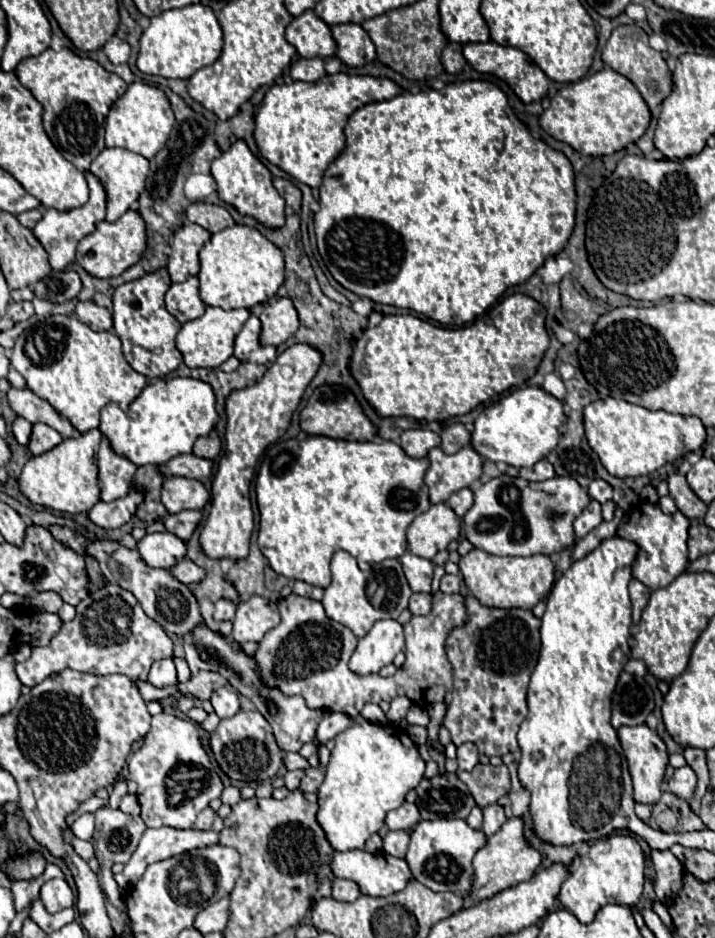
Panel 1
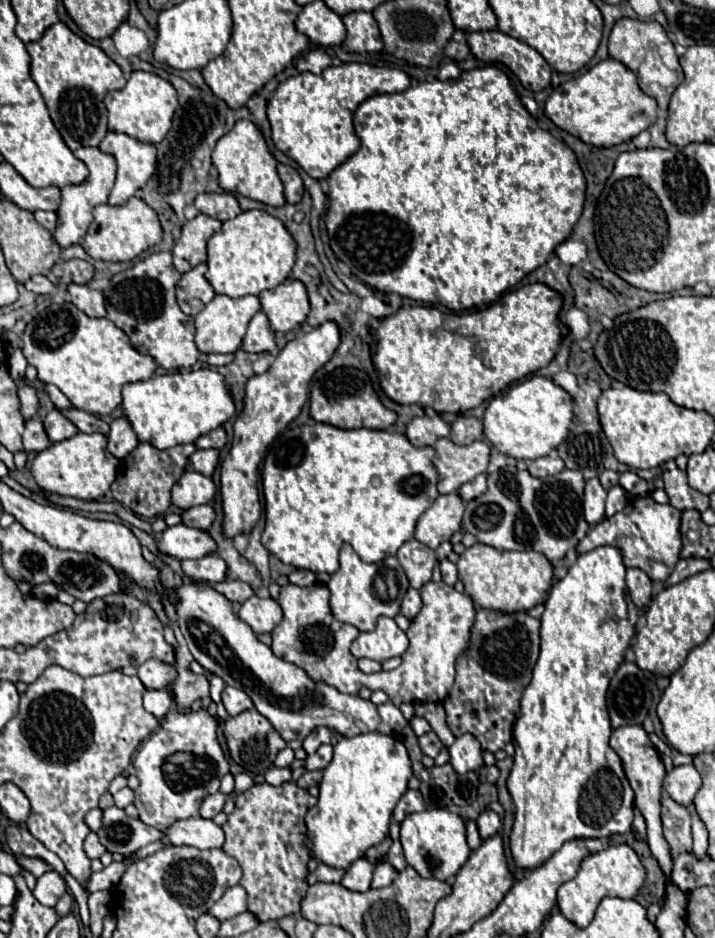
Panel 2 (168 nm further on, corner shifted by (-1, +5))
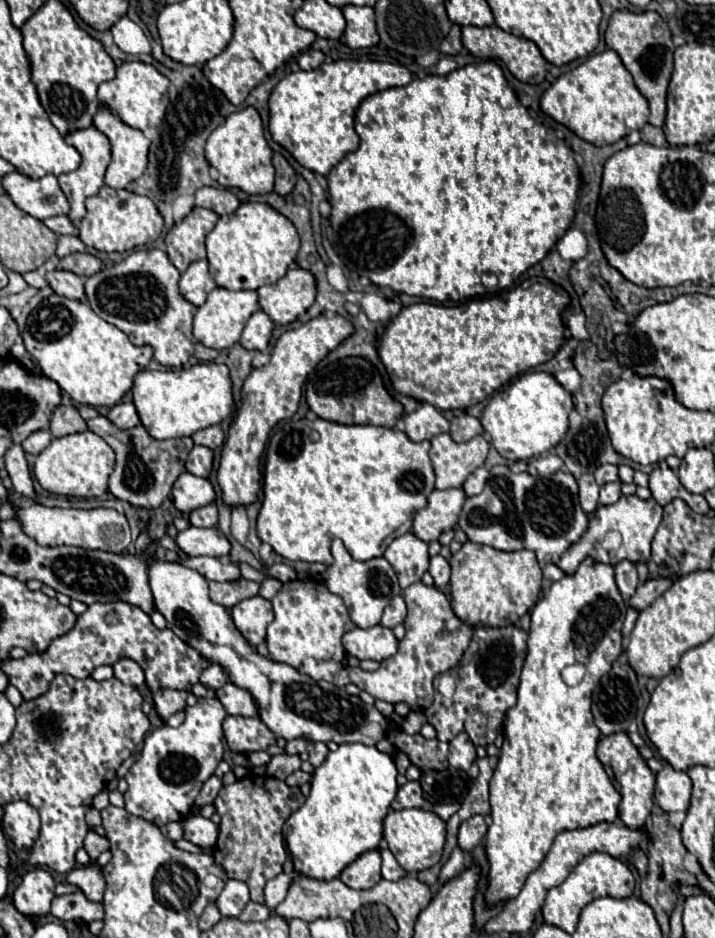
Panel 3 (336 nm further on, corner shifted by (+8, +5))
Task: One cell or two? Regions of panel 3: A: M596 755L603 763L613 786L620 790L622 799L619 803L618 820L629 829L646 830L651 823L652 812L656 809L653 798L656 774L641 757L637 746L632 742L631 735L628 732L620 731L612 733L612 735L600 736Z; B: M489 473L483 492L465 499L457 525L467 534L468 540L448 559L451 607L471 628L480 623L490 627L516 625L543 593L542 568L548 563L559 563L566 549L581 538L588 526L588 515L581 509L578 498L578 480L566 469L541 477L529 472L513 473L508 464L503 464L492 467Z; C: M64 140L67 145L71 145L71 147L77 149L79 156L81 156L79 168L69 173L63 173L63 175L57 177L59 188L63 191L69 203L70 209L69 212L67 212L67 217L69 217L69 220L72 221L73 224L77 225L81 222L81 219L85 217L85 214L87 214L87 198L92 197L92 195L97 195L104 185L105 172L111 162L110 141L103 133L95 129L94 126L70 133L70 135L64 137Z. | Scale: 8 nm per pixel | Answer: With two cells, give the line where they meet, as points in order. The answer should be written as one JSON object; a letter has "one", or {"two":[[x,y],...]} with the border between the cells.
{"A":"one","B":{"two":[[467,540],[506,551],[529,548],[534,553],[536,561],[541,568]]},"C":"one"}

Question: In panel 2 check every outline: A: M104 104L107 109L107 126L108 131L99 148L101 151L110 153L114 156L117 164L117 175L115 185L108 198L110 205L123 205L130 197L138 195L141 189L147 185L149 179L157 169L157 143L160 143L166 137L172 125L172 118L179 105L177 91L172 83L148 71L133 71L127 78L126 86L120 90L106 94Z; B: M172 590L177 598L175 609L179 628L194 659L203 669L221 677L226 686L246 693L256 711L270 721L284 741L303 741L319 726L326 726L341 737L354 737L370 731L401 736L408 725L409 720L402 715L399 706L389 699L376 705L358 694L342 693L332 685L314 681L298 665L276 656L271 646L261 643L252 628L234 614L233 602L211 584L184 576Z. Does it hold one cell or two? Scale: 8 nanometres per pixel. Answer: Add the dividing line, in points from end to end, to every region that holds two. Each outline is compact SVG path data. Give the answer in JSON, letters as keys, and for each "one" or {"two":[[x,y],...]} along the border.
{"A":{"two":[[109,130],[124,132],[138,140],[156,144]]},"B":"one"}

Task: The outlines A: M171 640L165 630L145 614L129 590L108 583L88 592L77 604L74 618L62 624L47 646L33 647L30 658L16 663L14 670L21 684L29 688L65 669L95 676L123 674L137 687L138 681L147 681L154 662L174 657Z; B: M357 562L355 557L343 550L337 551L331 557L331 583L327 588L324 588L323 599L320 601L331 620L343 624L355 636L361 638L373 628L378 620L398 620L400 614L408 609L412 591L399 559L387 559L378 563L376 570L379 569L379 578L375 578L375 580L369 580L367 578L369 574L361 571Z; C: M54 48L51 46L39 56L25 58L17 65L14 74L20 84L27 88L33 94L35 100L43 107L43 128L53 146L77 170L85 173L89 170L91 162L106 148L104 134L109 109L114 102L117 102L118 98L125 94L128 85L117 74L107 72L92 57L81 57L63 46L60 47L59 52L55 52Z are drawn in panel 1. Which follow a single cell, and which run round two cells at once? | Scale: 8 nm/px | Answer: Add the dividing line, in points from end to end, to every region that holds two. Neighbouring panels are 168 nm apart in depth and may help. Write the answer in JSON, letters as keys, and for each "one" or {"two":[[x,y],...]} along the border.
{"A":"one","B":"one","C":"one"}

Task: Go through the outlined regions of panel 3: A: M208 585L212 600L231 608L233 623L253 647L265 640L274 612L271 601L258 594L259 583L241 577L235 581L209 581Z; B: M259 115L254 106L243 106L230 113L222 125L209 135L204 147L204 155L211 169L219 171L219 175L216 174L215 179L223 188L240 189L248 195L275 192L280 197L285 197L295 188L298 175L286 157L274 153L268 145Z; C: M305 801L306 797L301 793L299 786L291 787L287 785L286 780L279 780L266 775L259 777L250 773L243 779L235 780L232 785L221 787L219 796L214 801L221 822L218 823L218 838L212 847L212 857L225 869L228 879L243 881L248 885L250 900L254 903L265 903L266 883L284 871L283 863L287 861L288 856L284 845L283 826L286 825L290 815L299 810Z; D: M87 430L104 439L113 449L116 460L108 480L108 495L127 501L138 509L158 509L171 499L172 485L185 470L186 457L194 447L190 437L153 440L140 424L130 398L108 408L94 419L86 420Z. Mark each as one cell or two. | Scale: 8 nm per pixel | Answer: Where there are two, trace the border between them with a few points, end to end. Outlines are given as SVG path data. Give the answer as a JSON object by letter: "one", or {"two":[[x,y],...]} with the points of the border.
{"A":{"two":[[258,594],[240,600],[231,608]]},"B":{"two":[[274,153],[271,156],[274,171],[274,191]]},"C":"one","D":{"two":[[104,413],[120,430],[140,424]]}}

